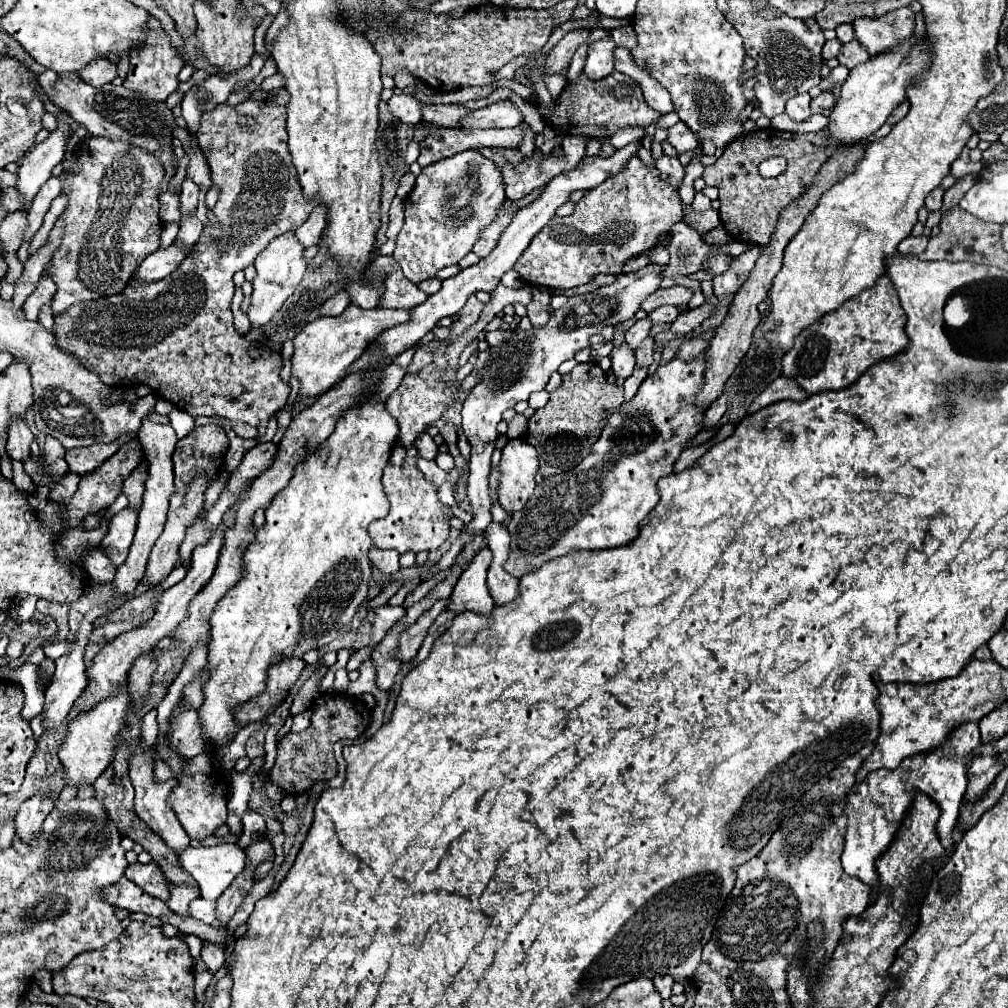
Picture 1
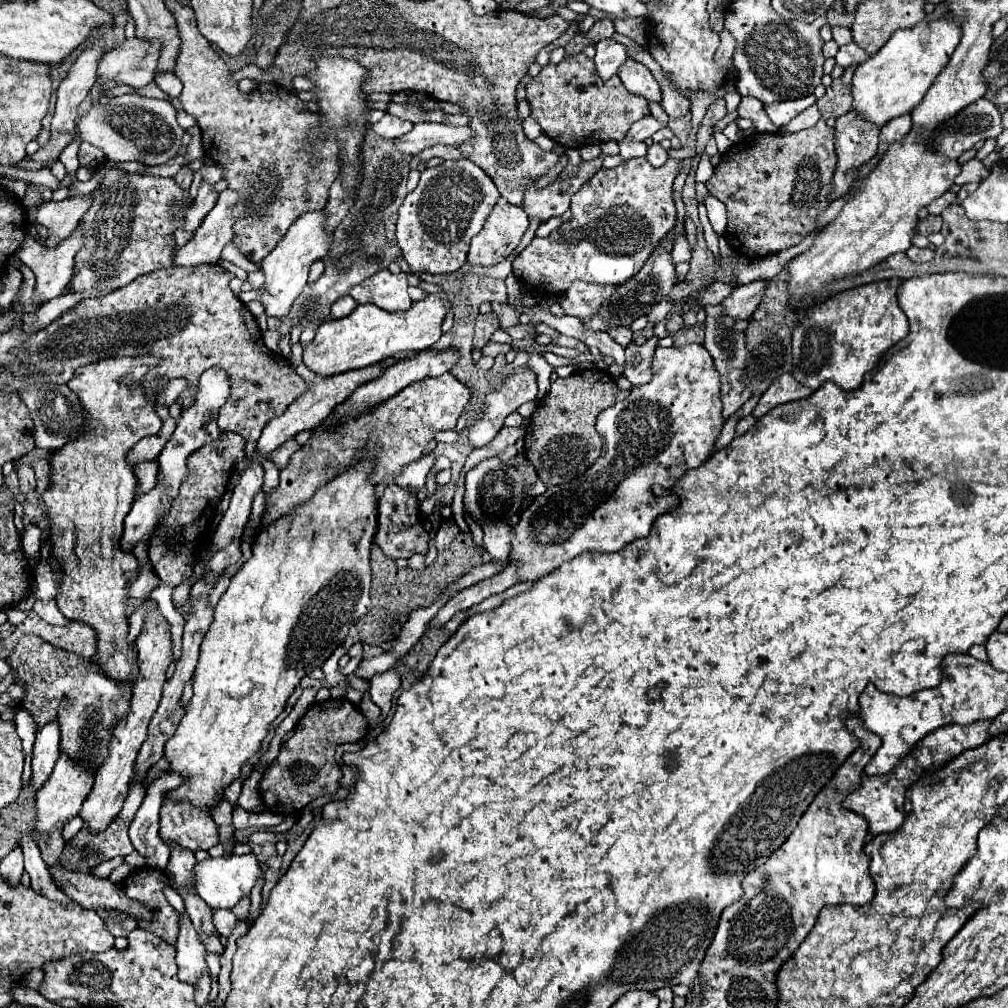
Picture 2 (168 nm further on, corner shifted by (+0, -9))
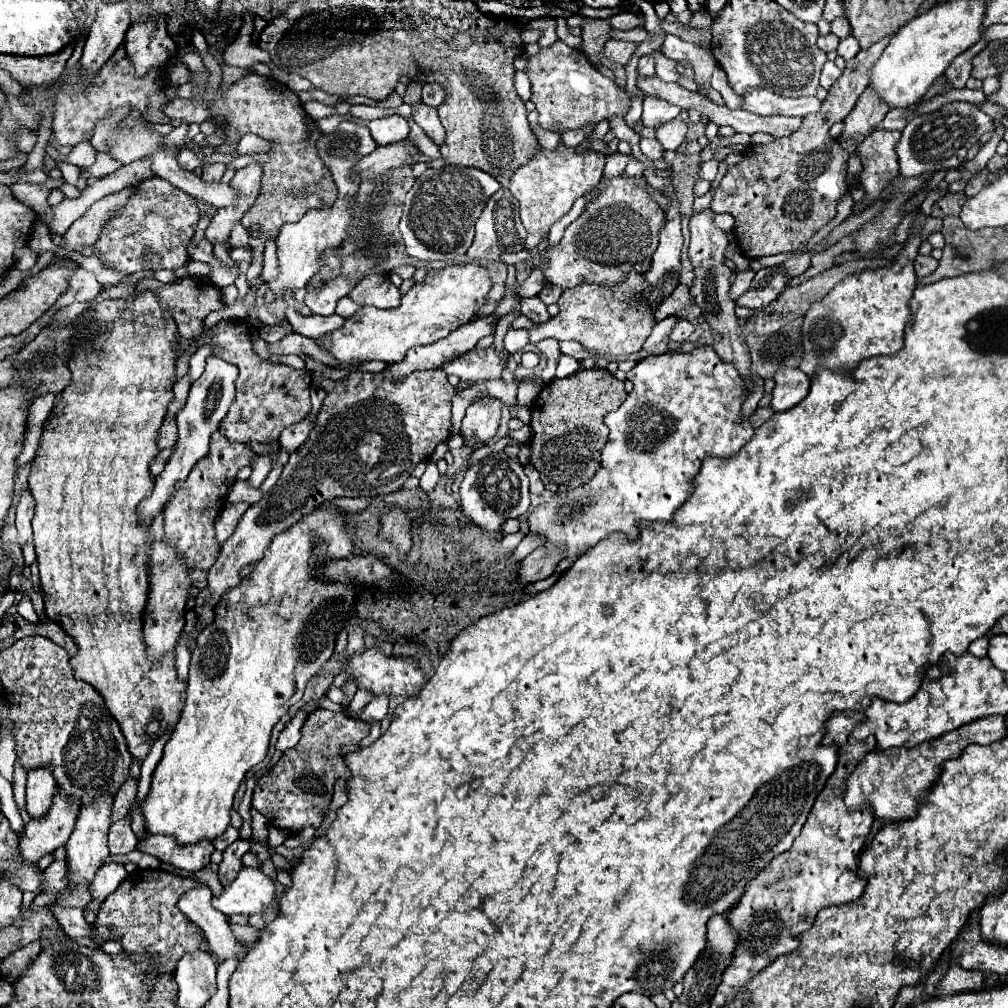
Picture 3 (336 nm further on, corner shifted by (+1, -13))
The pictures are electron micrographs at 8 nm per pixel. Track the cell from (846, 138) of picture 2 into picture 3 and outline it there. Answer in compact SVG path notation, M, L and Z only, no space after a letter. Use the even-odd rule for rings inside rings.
M871 88L863 92L863 96L857 100L855 108L849 112L849 116L843 120L843 132L839 140L859 140L859 136L869 136L875 126L885 118L889 112L889 106L881 102Z

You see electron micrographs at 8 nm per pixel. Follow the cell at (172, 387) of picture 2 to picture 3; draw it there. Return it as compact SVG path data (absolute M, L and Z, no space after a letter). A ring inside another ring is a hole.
M203 346L203 348L199 348L193 356L191 356L191 362L189 362L189 372L187 372L187 376L191 378L191 382L195 382L199 376L201 376L201 372L203 372L203 368L205 368L205 360L211 356L211 346Z

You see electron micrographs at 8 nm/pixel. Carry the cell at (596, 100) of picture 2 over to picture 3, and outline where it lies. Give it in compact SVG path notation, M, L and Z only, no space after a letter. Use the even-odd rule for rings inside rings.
M557 40L551 48L541 48L537 56L531 56L527 74L533 92L531 102L539 112L539 126L545 130L551 130L553 124L559 124L559 134L581 130L601 120L623 116L631 106L633 96L627 90L619 88L611 78L603 76L583 52L569 48L561 40Z

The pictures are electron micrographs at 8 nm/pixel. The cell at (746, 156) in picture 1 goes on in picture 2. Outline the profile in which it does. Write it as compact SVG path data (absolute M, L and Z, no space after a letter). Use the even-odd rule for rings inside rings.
M850 64L844 74L834 80L822 98L816 104L822 112L822 118L814 128L800 130L796 134L752 134L738 144L730 146L728 152L722 154L722 162L714 168L712 177L706 182L710 194L726 204L728 208L728 228L726 242L738 256L748 260L760 260L766 254L776 254L784 248L798 244L806 234L814 232L816 218L830 204L832 192L832 176L836 170L836 152L834 152L834 130L826 126L828 117L840 117L852 110L852 76L858 64Z

